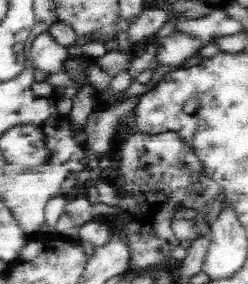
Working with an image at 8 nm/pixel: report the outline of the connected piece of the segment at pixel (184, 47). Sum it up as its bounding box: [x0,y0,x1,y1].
[154,35,203,68]

